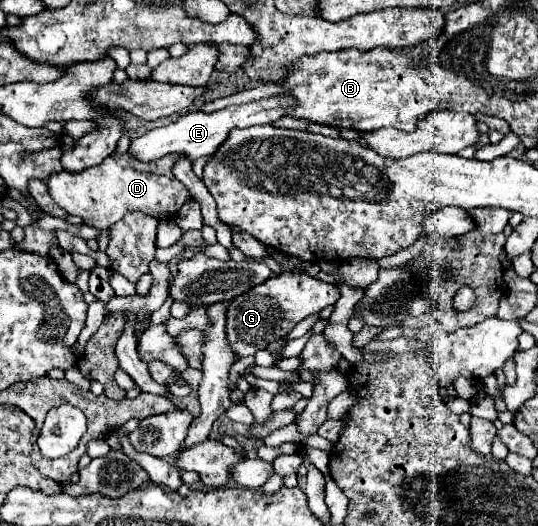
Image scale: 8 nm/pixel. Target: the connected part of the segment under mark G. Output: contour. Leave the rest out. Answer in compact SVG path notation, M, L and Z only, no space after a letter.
M305 271L273 275L265 283L249 289L229 303L225 325L227 341L239 357L255 355L257 351L267 349L269 343L283 339L299 321L333 305L337 299L339 289L333 283L323 283Z

